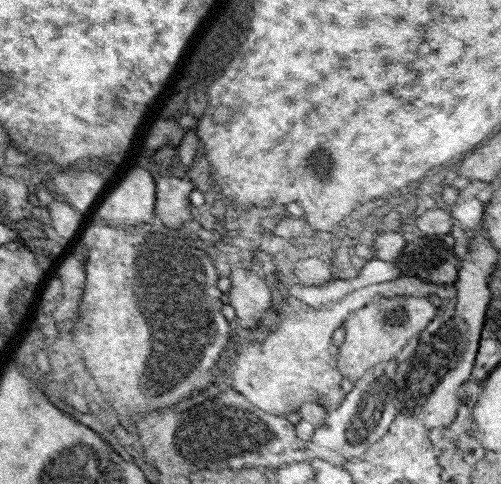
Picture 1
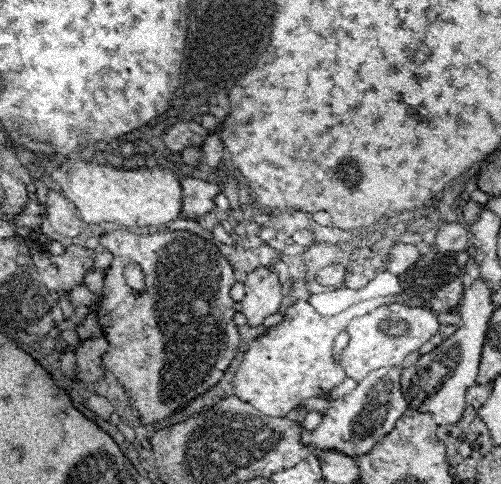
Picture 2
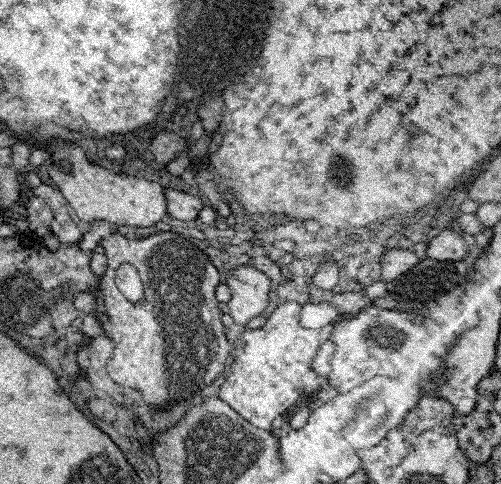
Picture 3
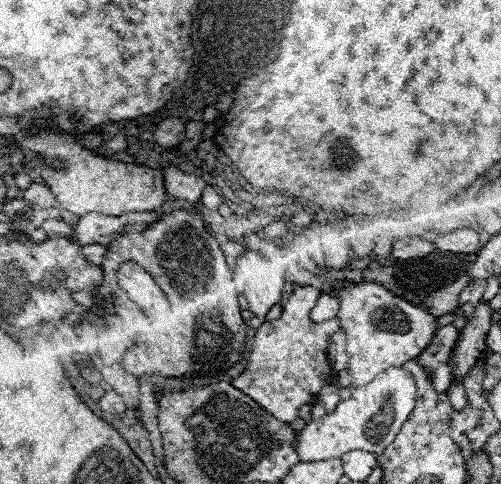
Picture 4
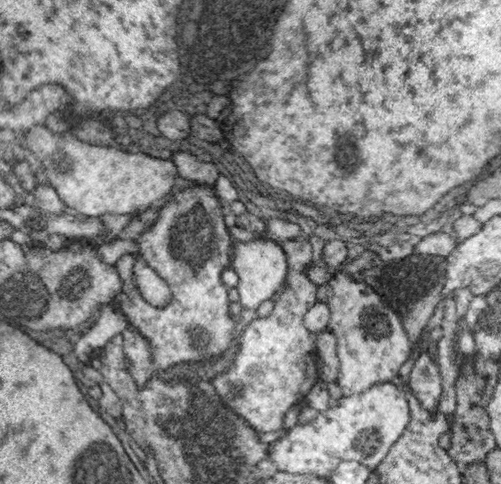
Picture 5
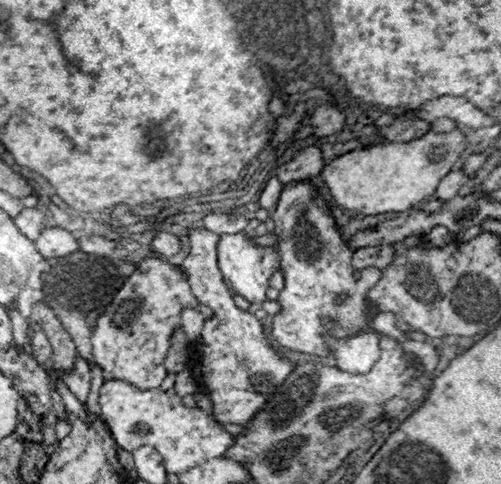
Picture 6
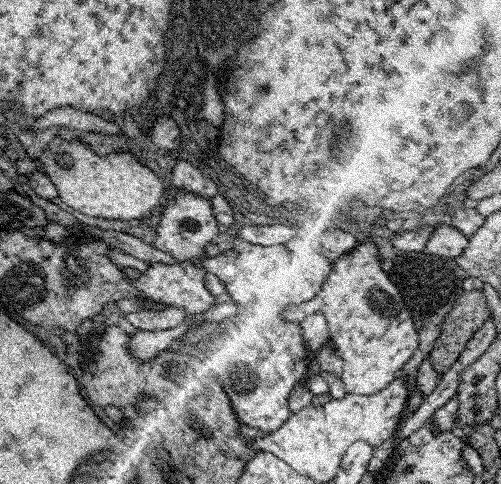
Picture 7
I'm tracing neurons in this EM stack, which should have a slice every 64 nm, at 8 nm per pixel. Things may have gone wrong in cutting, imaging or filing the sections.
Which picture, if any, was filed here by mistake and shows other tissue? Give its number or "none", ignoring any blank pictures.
none

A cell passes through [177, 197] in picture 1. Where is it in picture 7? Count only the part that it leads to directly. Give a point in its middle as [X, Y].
[186, 177]

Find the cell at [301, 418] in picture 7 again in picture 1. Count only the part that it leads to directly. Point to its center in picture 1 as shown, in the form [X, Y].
[366, 414]

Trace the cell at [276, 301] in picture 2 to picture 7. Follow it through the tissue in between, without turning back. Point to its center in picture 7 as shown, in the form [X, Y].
[247, 269]

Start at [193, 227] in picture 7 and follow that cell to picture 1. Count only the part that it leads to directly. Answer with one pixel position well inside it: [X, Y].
[151, 323]

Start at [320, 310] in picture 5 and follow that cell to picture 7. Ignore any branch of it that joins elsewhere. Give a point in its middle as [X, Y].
[315, 330]

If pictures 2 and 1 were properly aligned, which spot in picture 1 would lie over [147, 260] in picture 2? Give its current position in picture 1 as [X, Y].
[126, 253]

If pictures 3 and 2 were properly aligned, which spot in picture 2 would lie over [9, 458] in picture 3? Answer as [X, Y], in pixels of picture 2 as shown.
[8, 456]

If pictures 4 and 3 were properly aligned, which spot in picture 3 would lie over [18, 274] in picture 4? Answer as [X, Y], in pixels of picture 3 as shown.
[32, 282]

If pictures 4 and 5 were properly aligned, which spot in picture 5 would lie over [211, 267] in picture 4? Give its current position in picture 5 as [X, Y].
[215, 254]

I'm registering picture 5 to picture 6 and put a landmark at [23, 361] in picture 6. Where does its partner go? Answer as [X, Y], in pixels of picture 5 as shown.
[473, 365]

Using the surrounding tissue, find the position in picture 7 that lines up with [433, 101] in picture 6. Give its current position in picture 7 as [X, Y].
[77, 108]

